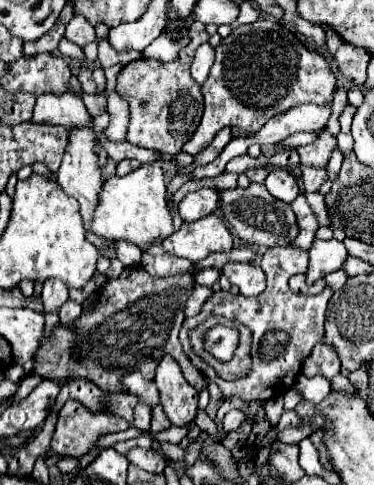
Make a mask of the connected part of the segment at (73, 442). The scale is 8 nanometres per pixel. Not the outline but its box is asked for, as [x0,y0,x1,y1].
[49,401,129,457]

